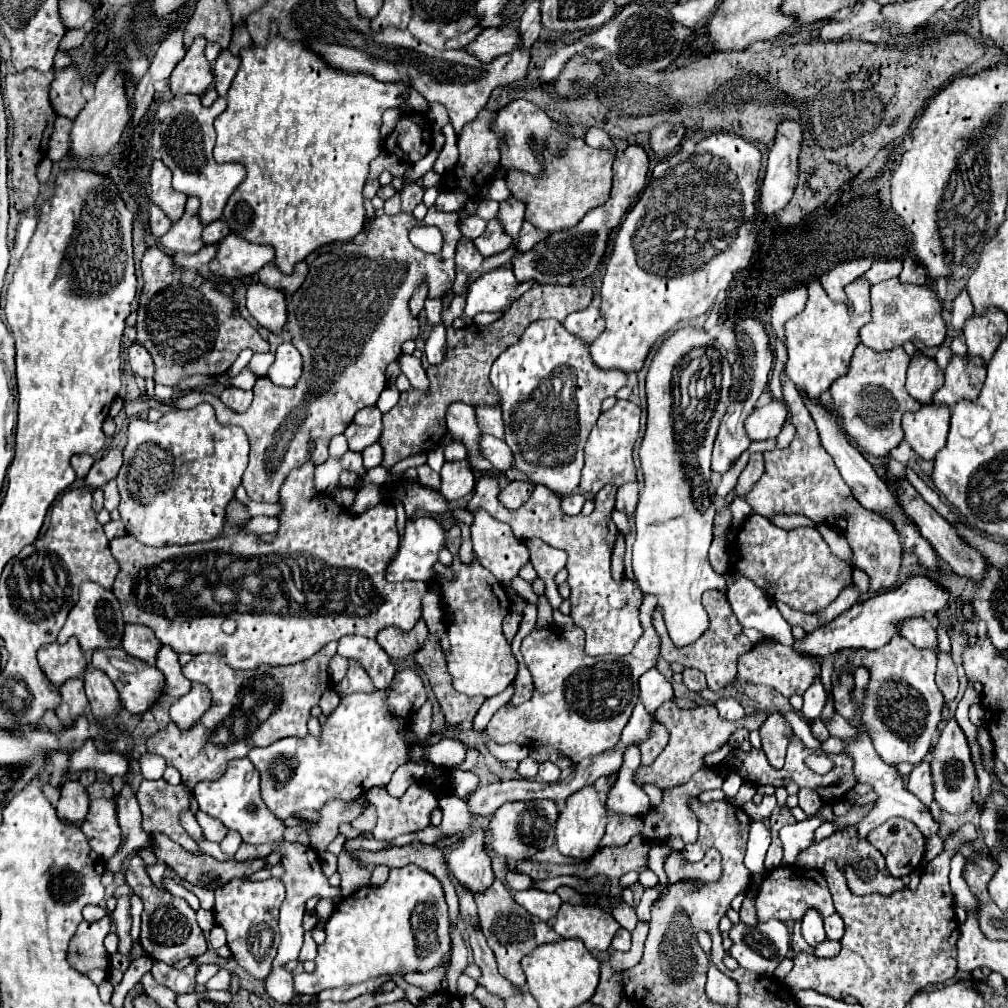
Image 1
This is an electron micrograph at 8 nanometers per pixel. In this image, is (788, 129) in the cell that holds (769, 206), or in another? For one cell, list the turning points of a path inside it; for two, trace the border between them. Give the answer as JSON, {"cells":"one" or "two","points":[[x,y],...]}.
{"cells":"one","points":[[784,156],[791,144]]}

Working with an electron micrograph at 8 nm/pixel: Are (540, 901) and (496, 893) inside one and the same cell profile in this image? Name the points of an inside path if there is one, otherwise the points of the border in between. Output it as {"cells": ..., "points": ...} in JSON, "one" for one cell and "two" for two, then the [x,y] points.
{"cells":"two","points":[[511,892],[515,902],[526,908],[533,916],[545,922],[551,922]]}

